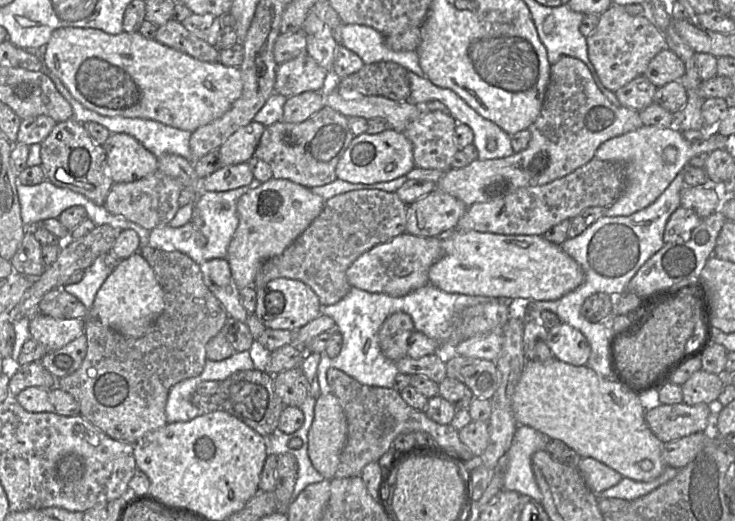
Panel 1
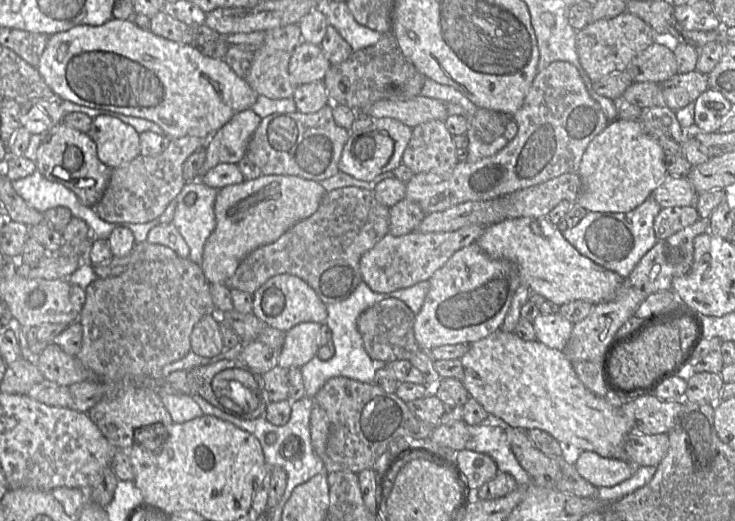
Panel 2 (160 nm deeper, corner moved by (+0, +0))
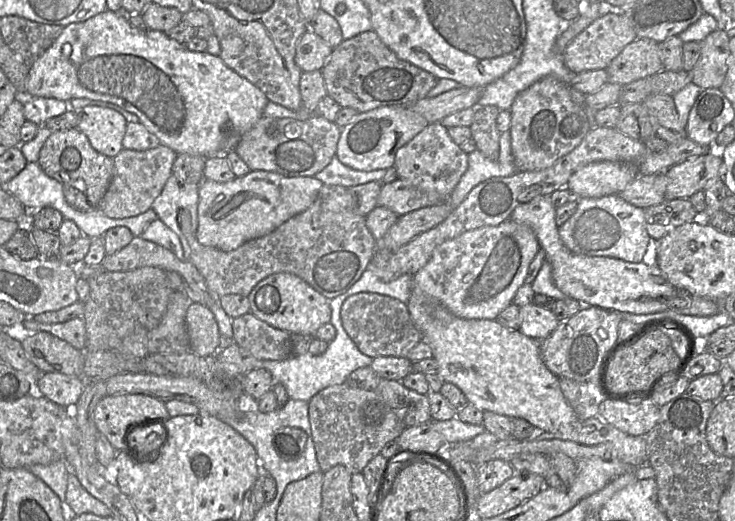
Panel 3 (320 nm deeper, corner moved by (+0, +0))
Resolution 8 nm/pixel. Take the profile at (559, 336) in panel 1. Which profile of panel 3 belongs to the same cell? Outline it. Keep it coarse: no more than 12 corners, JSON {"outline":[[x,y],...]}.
{"outline":[[534,303],[520,307],[519,331],[542,341],[558,326],[554,313]]}

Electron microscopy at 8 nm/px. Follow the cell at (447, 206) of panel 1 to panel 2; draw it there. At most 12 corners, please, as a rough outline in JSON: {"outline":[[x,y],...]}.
{"outline":[[403,199],[390,207],[389,234],[414,232],[426,213]]}

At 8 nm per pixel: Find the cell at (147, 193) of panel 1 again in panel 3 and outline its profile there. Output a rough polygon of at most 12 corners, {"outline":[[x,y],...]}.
{"outline":[[122,149],[98,208],[112,219],[152,208],[177,153]]}

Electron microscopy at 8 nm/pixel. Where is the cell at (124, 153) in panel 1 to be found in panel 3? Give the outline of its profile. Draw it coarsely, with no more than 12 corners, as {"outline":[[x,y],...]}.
{"outline":[[86,106],[78,130],[96,151],[122,151],[127,121],[119,112]]}

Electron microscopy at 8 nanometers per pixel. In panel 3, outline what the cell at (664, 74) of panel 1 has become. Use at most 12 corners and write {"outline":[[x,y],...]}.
{"outline":[[637,38],[605,69],[628,84],[663,70],[659,43]]}

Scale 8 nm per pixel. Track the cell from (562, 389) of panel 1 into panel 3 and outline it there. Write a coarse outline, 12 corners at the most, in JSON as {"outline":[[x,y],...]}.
{"outline":[[425,301],[438,375],[545,432],[578,419],[535,341]]}

